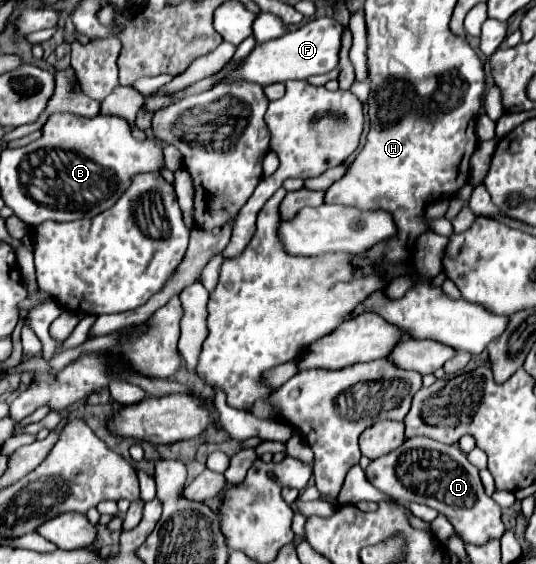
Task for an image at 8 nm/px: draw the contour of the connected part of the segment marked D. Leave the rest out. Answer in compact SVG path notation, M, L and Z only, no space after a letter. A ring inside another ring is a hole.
M424 436L410 438L400 448L390 452L390 456L372 460L364 472L368 482L386 496L400 502L426 504L444 514L456 534L468 544L486 544L490 538L502 538L506 532L500 506L486 496L478 468L470 466L466 454L458 446L440 444Z

